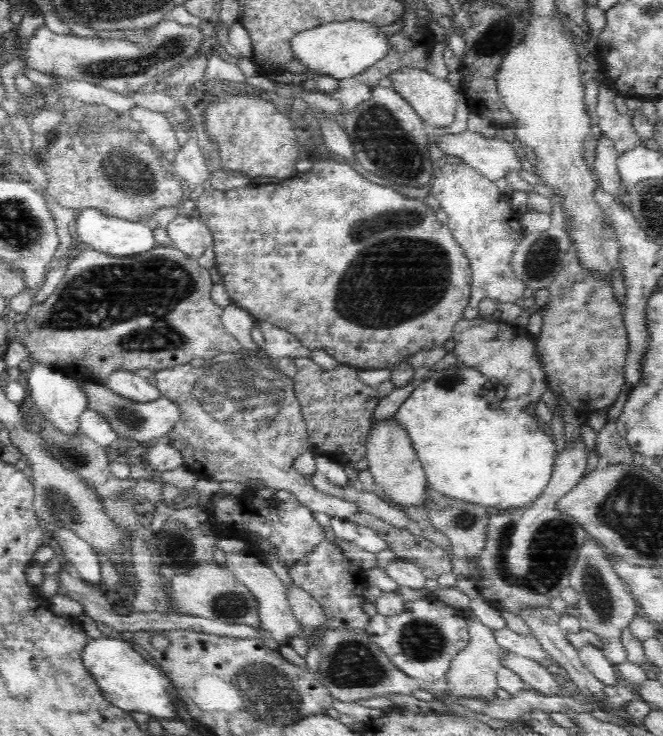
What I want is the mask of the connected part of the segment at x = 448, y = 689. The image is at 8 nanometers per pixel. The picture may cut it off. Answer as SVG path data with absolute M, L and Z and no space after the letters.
M465 609L466 616L470 617L468 633L470 634L470 644L464 648L457 656L454 656L452 665L446 674L446 680L438 680L432 684L435 690L443 694L452 694L459 698L479 698L487 702L496 702L496 690L500 688L498 680L498 670L501 668L500 660L510 654L506 649L502 649L496 638L494 631L482 624L474 615L471 609Z

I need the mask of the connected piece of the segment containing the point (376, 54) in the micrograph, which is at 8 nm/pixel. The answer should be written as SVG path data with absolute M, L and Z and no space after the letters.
M352 19L327 22L310 30L300 30L298 34L292 36L289 48L292 49L294 59L298 58L300 62L304 62L310 70L322 72L322 75L330 74L340 80L352 78L376 64L378 60L382 60L392 48L388 38L380 31L380 27Z

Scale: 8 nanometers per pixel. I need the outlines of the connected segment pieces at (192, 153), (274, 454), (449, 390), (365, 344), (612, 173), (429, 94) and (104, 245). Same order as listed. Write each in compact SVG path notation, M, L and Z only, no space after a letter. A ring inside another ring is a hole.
M191 138L184 147L177 150L176 159L172 164L171 170L175 171L191 187L203 185L210 176L203 152L195 138Z
M241 348L234 352L217 353L205 366L194 367L188 363L158 370L153 381L161 397L170 398L180 413L173 430L168 432L166 443L180 451L184 466L199 479L213 478L219 483L222 480L240 483L242 480L266 480L262 482L262 488L288 490L294 500L313 512L324 512L336 521L347 521L352 514L358 514L359 508L353 502L320 492L310 484L307 476L298 473L292 466L297 456L313 449L308 441L299 399L295 397L293 379L282 374L276 362L277 359L257 350Z
M456 362L449 367L437 370L429 379L426 379L423 383L417 385L412 391L412 394L402 403L402 406L398 409L398 412L393 416L394 419L398 419L400 424L403 424L404 428L407 428L408 438L411 439L411 443L415 447L415 451L419 461L424 467L426 480L430 487L446 496L457 498L458 500L466 500L473 502L474 504L482 504L486 507L492 506L498 509L506 508L518 508L528 506L536 502L537 498L543 493L546 485L549 483L552 476L552 469L554 466L554 458L557 457L554 452L554 444L550 440L550 436L546 436L542 430L542 422L540 418L536 416L530 416L530 412L504 412L504 410L490 410L486 400L478 398L480 390L482 390L482 384L486 384L486 374L480 370L474 370L471 366L466 366L462 362Z
M317 160L306 173L300 173L291 179L283 179L279 184L252 184L235 190L206 189L194 203L195 214L204 222L212 233L212 248L215 252L216 269L221 277L221 284L226 288L231 302L251 313L258 321L268 321L277 327L291 332L301 343L312 350L324 350L338 362L348 366L368 370L371 368L394 367L400 360L408 356L451 343L456 323L463 318L472 289L472 269L468 257L458 244L452 230L438 220L437 212L420 200L398 194L391 188L384 188L378 182L370 182L362 178L348 164L340 164L334 160ZM382 252L392 252L390 262L370 264L384 256Z
M600 134L598 146L596 146L596 158L594 158L594 171L601 183L602 191L619 200L626 196L627 190L620 179L617 170L619 153L615 150L615 144L610 138Z
M401 68L389 74L389 78L392 81L391 88L412 105L423 121L444 128L454 122L456 106L458 106L457 98L460 96L457 90L450 85L448 78L436 78L424 69L415 68Z
M84 208L80 215L73 221L73 234L89 244L90 247L106 254L114 256L131 256L133 254L146 253L147 250L154 249L156 241L152 230L148 227L148 222L131 222L107 215L102 210L94 208Z

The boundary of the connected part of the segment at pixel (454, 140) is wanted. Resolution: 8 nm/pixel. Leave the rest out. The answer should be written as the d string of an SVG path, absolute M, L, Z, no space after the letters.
M467 128L458 134L440 135L435 138L434 144L446 156L450 155L462 159L466 165L494 182L506 177L508 172L518 173L527 166L525 161L520 161L513 144L506 142L499 135L494 139L484 139L479 132Z

